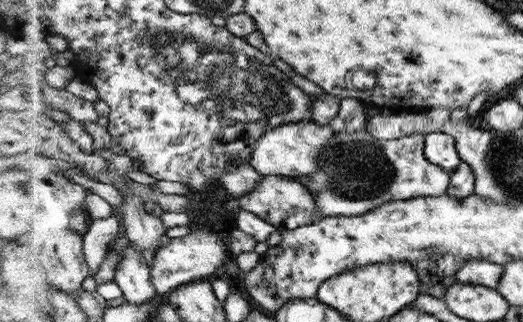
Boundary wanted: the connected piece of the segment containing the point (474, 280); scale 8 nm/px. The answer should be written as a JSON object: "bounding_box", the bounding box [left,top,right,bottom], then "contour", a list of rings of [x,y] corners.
{"bounding_box":[456,259,504,289],"contour":[[[473,259],[465,262],[465,265],[457,270],[456,279],[463,283],[481,284],[497,289],[503,273],[504,266],[501,264],[489,262],[489,260]]]}

